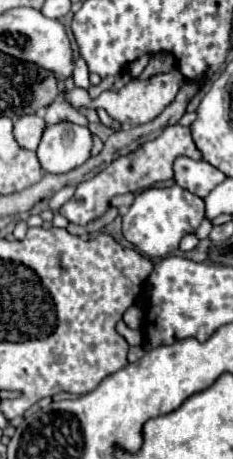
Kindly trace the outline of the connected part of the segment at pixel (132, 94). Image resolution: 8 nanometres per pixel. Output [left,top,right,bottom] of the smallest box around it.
[95,68,185,126]

